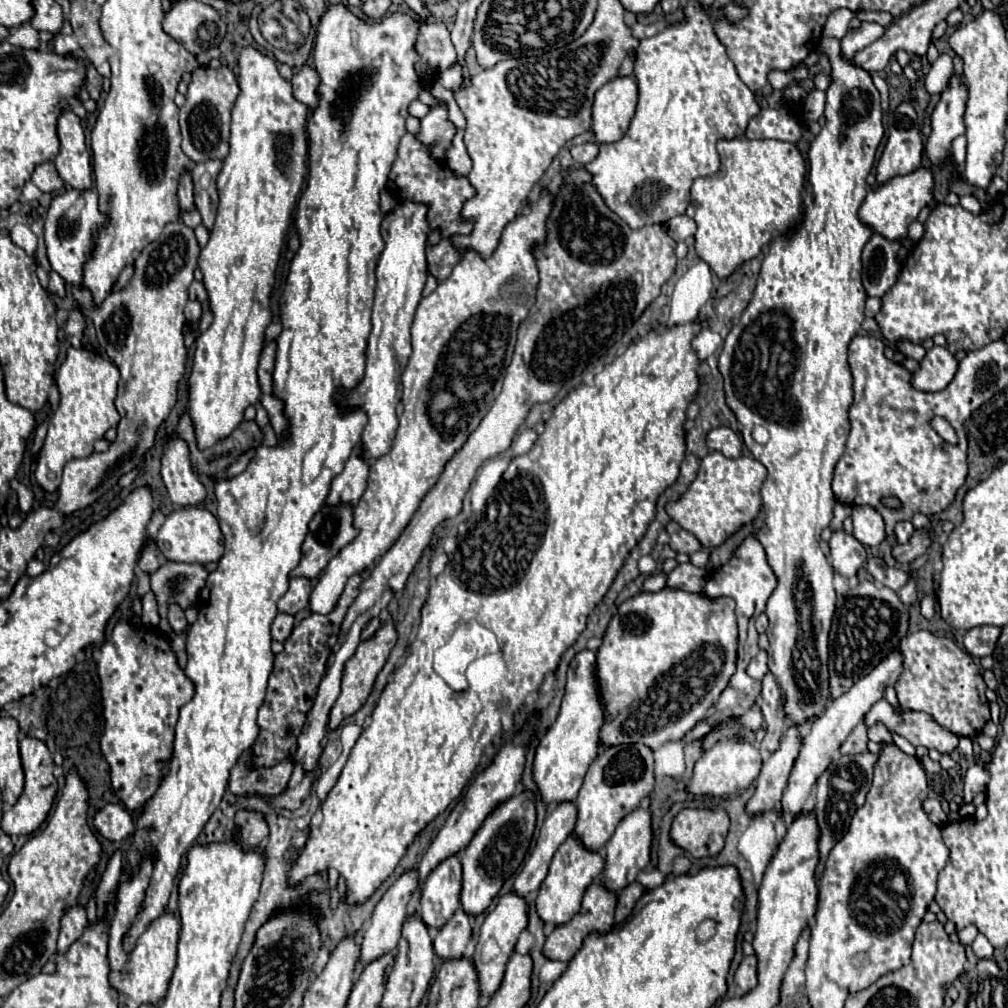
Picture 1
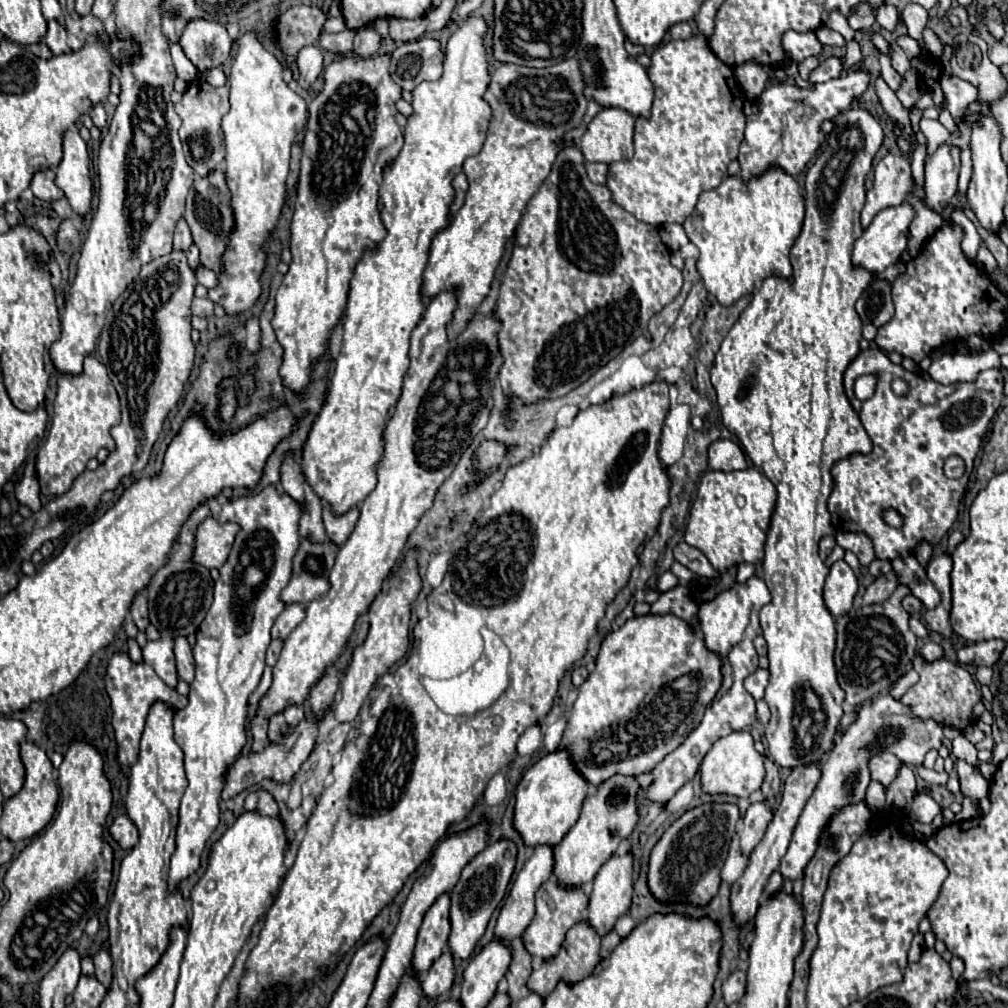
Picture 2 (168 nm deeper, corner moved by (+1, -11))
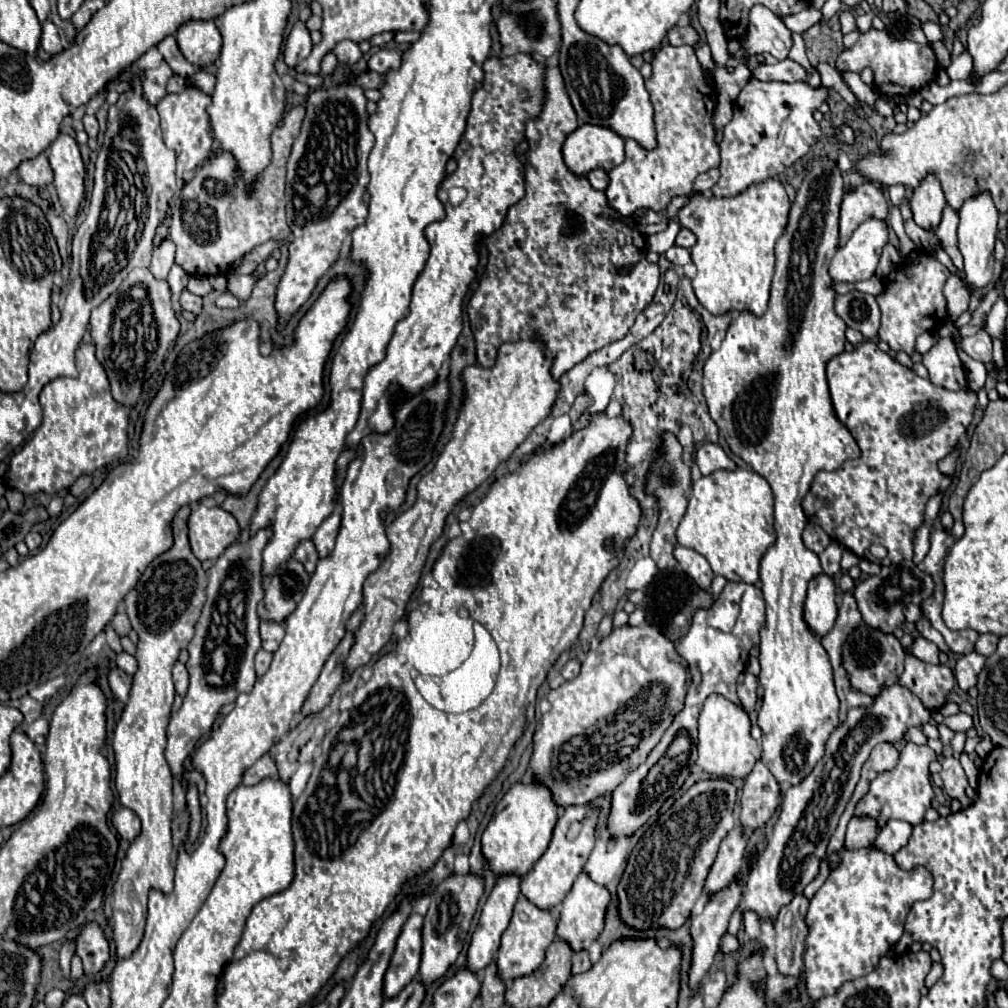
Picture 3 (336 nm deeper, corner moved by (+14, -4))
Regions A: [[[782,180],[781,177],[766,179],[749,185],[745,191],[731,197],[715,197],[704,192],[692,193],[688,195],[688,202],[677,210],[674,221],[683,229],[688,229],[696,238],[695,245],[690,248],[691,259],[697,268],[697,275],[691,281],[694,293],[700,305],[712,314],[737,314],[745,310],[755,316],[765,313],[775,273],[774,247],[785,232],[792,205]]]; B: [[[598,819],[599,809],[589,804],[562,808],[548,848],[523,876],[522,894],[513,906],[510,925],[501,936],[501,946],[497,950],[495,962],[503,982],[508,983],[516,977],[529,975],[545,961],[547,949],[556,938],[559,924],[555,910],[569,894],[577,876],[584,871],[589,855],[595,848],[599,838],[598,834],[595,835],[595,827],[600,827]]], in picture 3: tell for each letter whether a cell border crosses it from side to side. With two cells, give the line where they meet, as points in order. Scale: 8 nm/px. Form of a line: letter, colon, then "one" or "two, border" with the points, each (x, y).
A: one
B: two, border (521, 894), (527, 896), (540, 908), (551, 908), (554, 910)

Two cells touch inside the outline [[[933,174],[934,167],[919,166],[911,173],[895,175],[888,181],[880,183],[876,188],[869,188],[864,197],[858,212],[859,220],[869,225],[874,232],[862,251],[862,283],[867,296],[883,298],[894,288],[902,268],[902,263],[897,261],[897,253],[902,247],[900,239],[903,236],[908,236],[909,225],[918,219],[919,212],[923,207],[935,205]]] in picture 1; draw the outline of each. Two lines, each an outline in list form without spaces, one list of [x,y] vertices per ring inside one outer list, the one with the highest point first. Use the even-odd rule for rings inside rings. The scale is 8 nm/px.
[[[919,166],[911,173],[895,175],[888,181],[880,183],[876,188],[869,188],[858,212],[859,220],[869,225],[873,232],[880,233],[880,236],[886,240],[900,240],[903,236],[908,236],[909,225],[918,219],[919,212],[923,207],[935,205],[933,174],[934,167]]]
[[[874,232],[862,251],[862,283],[867,296],[886,296],[894,288],[901,273],[902,263],[897,261],[900,240],[886,240]]]

